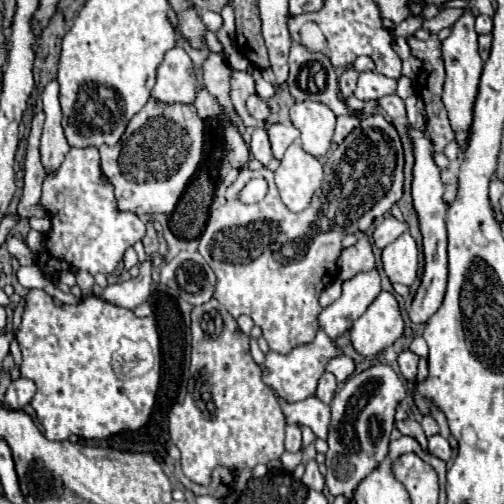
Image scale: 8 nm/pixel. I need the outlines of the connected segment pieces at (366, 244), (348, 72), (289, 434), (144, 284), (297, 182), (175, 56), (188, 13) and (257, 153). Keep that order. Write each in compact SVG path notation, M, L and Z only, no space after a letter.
M360 234L358 242L352 248L342 250L338 260L338 280L344 282L348 276L354 276L356 272L368 272L368 268L374 268L374 254L372 254L372 242L368 234Z
M348 66L348 68L344 70L344 74L340 76L340 80L338 80L338 84L340 84L340 92L342 92L344 98L348 98L348 96L354 94L356 80L358 80L358 72L356 72L352 66Z
M286 424L286 452L300 452L302 448L302 434L298 424Z
M146 260L144 264L140 264L140 276L108 286L100 298L114 306L134 310L136 306L144 304L150 296L150 284L152 284L150 274L152 274L152 266L150 266L150 260Z
M296 142L280 160L274 180L284 206L290 212L302 212L322 184L322 164Z
M180 46L168 50L164 60L160 62L156 70L156 84L152 88L152 96L166 104L194 102L196 98L194 64Z
M194 8L184 10L180 14L180 18L176 20L176 26L178 26L180 34L186 36L194 48L202 48L204 46L204 36L206 36L208 30L206 30L204 22L200 20L200 16L198 16L198 12Z
M256 128L252 134L252 142L250 142L250 152L256 160L260 160L262 164L268 164L272 160L272 150L270 150L270 142L268 142L268 134L264 128Z

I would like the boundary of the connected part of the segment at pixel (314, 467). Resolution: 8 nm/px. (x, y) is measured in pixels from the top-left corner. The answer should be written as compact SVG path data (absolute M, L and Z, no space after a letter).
M310 460L310 462L306 464L306 472L304 472L304 476L302 476L302 482L304 482L308 488L316 490L316 492L322 492L322 490L324 490L324 476L320 474L316 460Z

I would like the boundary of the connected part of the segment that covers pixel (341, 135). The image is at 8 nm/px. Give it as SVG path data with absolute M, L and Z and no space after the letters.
M338 116L336 132L334 132L334 142L340 144L358 124L360 124L360 118L358 116Z

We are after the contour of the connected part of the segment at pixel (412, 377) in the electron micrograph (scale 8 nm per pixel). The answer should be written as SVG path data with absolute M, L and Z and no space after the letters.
M404 350L398 356L398 364L400 364L400 372L408 382L416 382L416 370L418 370L418 356L412 354L410 350Z

